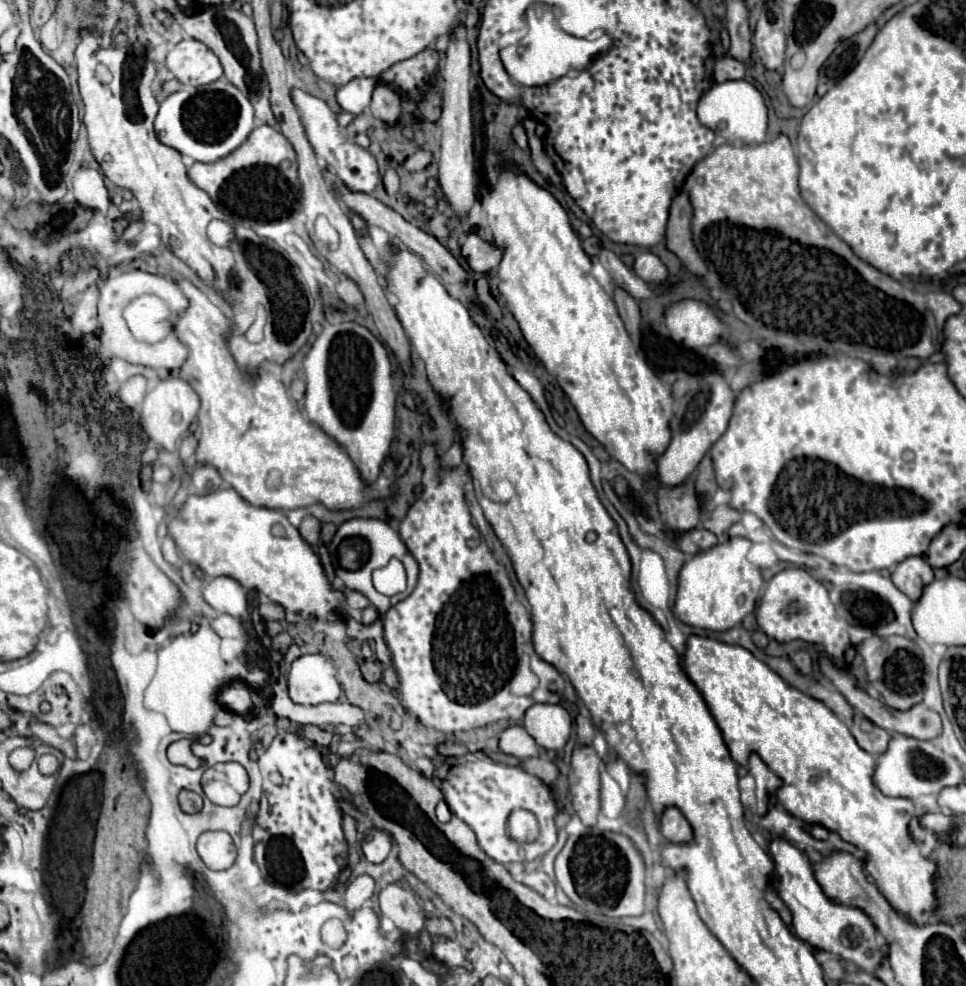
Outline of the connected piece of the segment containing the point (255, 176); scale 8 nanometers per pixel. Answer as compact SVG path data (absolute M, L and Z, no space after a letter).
M261 125L253 129L249 139L215 163L195 163L189 169L191 181L209 193L213 203L231 219L277 221L293 213L299 199L297 155L293 145L277 131L277 127Z

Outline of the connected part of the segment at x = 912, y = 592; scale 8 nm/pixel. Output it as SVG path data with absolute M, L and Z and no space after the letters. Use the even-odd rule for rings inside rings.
M907 557L891 571L891 581L909 599L917 601L921 589L933 581L933 567L923 557Z

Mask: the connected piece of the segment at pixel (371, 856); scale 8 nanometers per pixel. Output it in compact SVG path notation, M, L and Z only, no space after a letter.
M373 829L371 833L369 833L369 831L365 833L363 853L365 853L365 857L367 857L371 863L381 863L381 861L389 855L393 843L391 843L391 837L389 837L389 843L385 841L385 837L387 837L387 833L377 831L377 829Z

